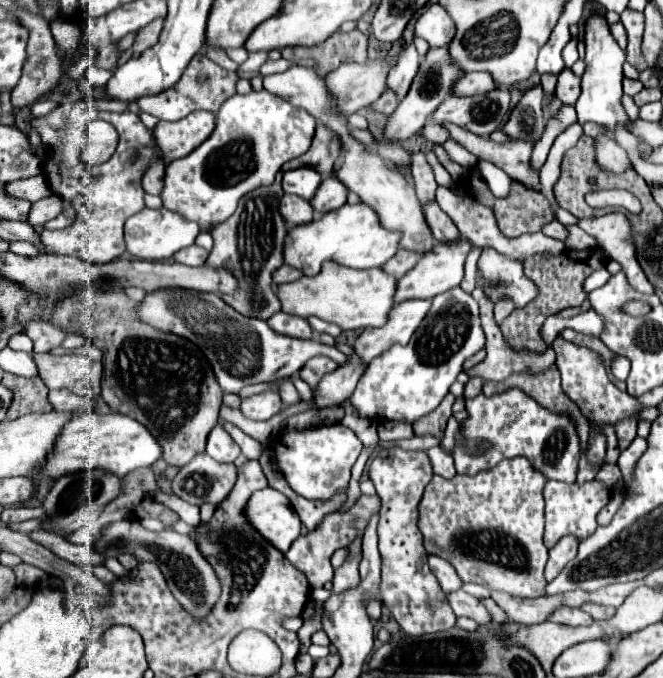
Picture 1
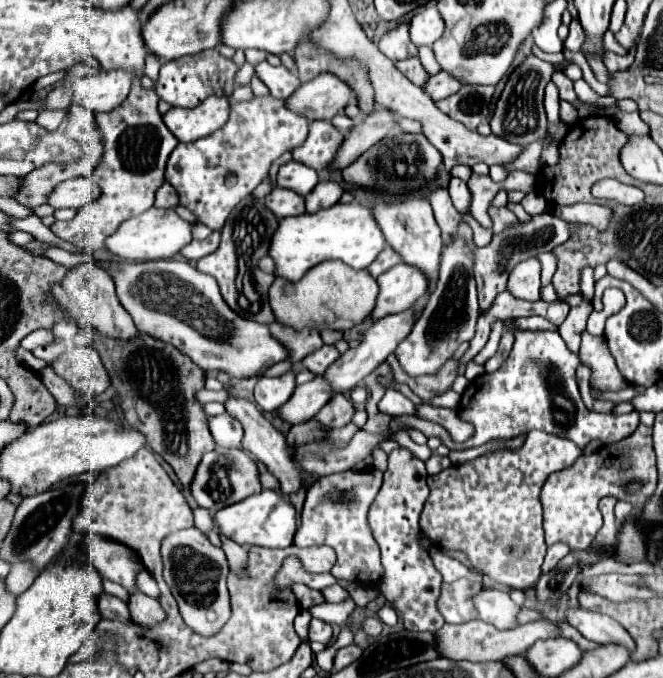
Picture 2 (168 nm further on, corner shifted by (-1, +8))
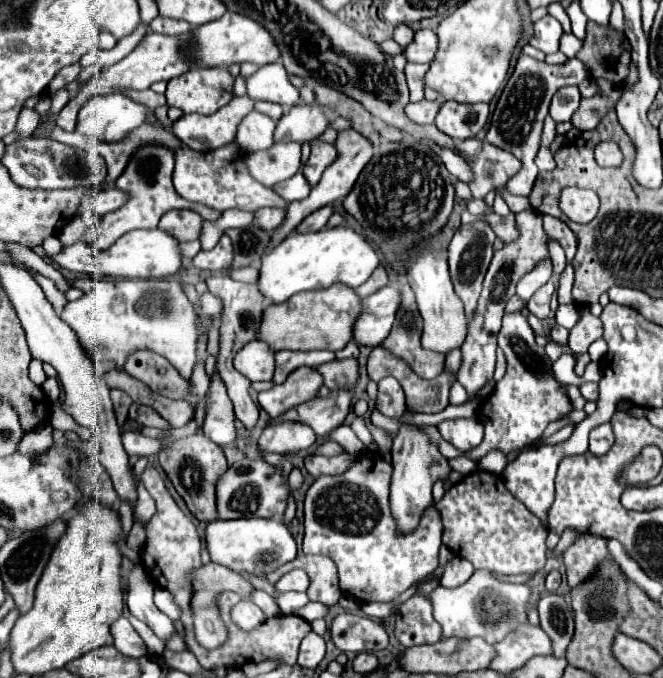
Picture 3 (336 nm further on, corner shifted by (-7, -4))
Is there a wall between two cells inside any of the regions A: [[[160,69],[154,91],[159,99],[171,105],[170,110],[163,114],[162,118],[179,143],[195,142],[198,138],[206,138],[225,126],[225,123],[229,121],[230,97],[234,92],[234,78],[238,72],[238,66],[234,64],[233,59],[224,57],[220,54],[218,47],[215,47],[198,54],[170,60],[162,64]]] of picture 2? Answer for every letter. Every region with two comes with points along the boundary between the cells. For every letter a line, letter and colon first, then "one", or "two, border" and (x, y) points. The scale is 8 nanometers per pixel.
A: two, border (229, 97), (226, 95), (209, 95), (194, 107), (171, 107)

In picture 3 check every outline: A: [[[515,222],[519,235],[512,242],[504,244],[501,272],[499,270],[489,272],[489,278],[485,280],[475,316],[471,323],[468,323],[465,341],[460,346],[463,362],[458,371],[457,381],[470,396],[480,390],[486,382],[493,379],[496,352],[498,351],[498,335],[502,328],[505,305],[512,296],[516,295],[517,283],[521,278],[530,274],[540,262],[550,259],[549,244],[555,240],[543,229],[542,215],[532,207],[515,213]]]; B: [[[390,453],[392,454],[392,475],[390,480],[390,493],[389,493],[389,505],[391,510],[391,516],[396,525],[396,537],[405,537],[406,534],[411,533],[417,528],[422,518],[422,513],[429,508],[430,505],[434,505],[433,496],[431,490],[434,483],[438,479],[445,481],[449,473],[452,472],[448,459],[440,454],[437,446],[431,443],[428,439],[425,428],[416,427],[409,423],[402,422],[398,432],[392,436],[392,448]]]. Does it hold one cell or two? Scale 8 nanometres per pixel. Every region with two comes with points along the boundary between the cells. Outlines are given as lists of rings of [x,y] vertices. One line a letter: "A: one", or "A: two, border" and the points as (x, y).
A: one
B: one

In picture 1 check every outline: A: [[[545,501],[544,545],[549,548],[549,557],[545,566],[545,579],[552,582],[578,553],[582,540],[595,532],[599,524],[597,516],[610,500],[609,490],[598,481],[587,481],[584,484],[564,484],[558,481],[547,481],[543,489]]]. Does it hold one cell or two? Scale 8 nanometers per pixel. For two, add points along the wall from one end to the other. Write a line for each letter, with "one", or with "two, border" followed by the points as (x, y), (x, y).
A: two, border (581, 540), (571, 534), (563, 535), (549, 549)

